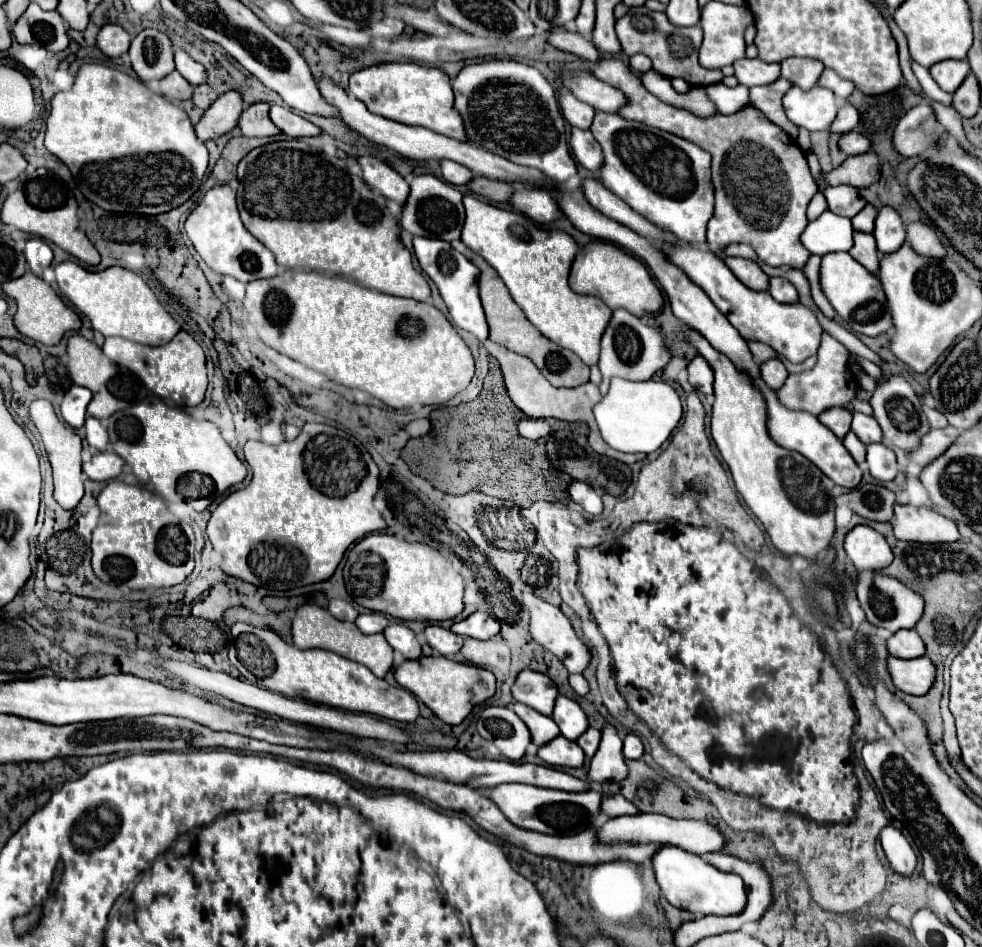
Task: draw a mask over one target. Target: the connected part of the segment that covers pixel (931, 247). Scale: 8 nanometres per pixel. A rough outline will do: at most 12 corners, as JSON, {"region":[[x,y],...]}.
{"region":[[921,220],[907,226],[907,240],[923,256],[947,254],[943,236]]}

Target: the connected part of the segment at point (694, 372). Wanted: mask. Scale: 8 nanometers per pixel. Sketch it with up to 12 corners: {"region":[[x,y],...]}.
{"region":[[703,356],[689,364],[695,390],[713,394],[713,370]]}

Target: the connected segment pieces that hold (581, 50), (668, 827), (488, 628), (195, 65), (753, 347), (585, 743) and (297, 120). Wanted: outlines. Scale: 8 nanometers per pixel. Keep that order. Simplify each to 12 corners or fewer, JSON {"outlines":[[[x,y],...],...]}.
{"outlines":[[[557,28],[549,42],[587,62],[601,58],[599,50],[581,34]],[[661,814],[611,818],[603,844],[673,844],[693,854],[721,850],[725,836],[699,820]],[[473,612],[451,626],[459,636],[489,640],[499,622],[487,612]],[[175,50],[179,74],[193,86],[207,82],[205,68],[185,50]],[[749,342],[749,350],[757,364],[779,358],[769,346]],[[595,728],[577,740],[589,758],[597,752],[601,732]],[[271,106],[269,118],[287,136],[317,136],[321,130],[295,112]]]}

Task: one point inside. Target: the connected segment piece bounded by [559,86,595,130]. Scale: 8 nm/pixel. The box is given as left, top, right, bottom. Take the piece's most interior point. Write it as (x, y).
(577, 113)

